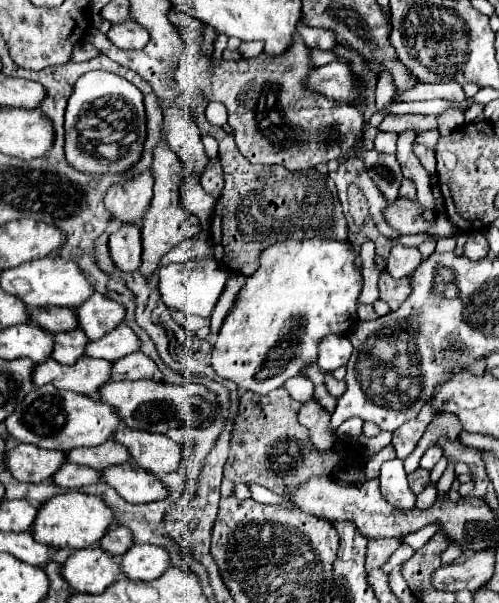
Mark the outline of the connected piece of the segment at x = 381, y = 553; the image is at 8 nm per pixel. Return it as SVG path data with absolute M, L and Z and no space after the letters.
M371 538L367 546L367 572L381 568L399 546L401 538Z

